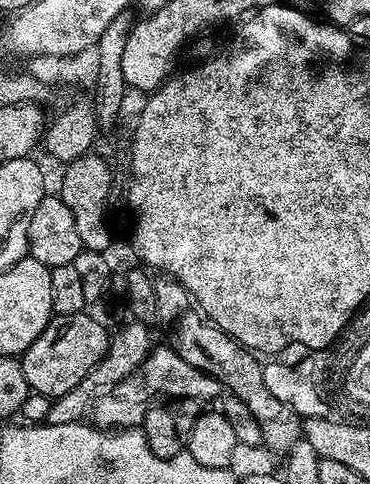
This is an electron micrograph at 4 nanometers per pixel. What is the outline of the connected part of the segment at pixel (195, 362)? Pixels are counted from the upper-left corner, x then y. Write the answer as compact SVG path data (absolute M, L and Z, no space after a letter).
M155 277L154 291L158 322L170 333L169 345L181 358L188 360L192 368L200 368L200 372L210 374L229 393L244 400L244 404L248 404L248 412L252 412L252 416L256 416L256 424L260 424L265 449L275 450L278 456L285 455L302 438L303 419L288 404L276 399L269 392L262 375L263 363L236 339L199 313L194 298L190 293L183 293L183 287L175 278Z

